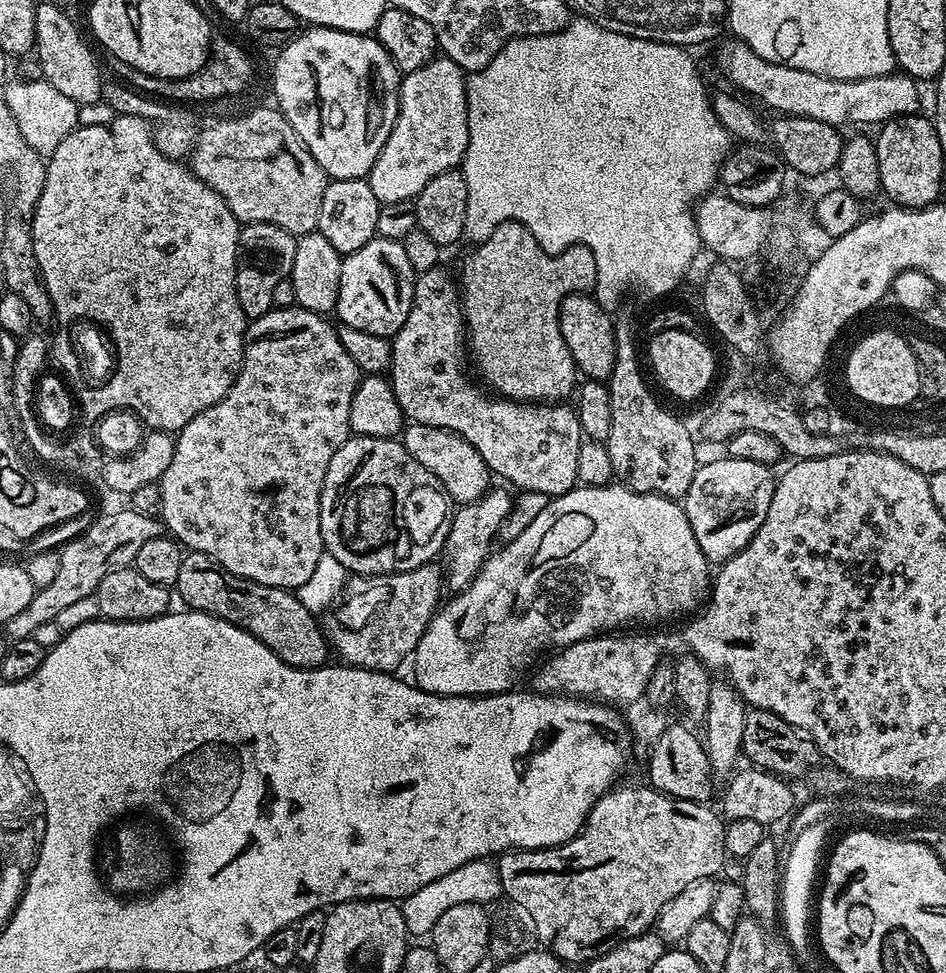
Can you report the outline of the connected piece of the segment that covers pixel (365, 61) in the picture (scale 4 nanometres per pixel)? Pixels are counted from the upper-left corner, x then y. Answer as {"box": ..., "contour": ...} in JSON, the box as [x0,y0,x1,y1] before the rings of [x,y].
{"box":[272,26,402,180],"contour":[[[308,26],[297,34],[290,43],[279,49],[275,56],[276,65],[272,68],[272,92],[276,95],[277,100],[275,100],[275,103],[278,105],[280,113],[290,122],[290,126],[294,126],[298,138],[302,138],[302,142],[310,150],[310,154],[314,154],[314,158],[318,162],[318,166],[322,166],[325,176],[334,180],[365,179],[374,166],[374,162],[378,162],[378,154],[382,150],[382,146],[386,146],[386,138],[390,138],[390,130],[394,126],[396,116],[400,112],[400,81],[402,73],[396,67],[396,63],[390,58],[390,54],[380,45],[375,35],[343,32],[337,28]]]}

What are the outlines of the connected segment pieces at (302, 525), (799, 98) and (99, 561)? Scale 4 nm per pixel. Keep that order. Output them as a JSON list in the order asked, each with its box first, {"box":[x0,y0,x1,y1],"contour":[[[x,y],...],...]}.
[{"box":[158,306,362,590],"contour":[[[299,306],[291,308],[275,308],[271,312],[262,314],[251,321],[246,328],[247,344],[244,350],[244,365],[236,375],[232,388],[214,406],[202,410],[190,421],[185,428],[180,429],[175,437],[175,448],[170,466],[161,474],[158,481],[161,504],[160,513],[162,524],[168,528],[173,537],[185,549],[201,552],[204,557],[211,560],[213,565],[226,569],[230,574],[238,574],[242,578],[250,578],[254,582],[262,582],[266,586],[278,586],[295,590],[314,574],[314,566],[318,566],[318,558],[325,555],[322,526],[320,525],[320,499],[324,489],[326,470],[330,466],[330,458],[350,435],[350,402],[354,402],[354,390],[360,384],[362,373],[360,367],[346,352],[346,346],[338,338],[336,328],[328,325],[323,315],[311,312]]]},{"box":[716,38,921,126],"contour":[[[728,38],[721,46],[716,60],[720,63],[725,78],[733,84],[729,84],[733,89],[739,90],[753,101],[761,100],[766,107],[773,108],[773,113],[776,114],[805,116],[837,126],[844,126],[844,123],[879,126],[888,120],[915,116],[921,111],[921,85],[903,74],[839,80],[833,76],[814,74],[810,70],[798,70],[789,64],[770,62],[754,54],[745,40],[735,38]]]},{"box":[6,510,162,641],"contour":[[[135,510],[128,512],[112,512],[109,516],[100,516],[81,536],[76,536],[65,548],[59,549],[58,575],[54,582],[45,588],[37,588],[32,596],[30,606],[22,610],[22,614],[14,614],[6,625],[6,631],[12,635],[13,641],[24,640],[45,625],[58,618],[66,606],[71,606],[87,596],[95,597],[96,588],[110,574],[119,568],[127,568],[135,561],[138,550],[156,536],[161,535],[162,524],[155,515]]]}]

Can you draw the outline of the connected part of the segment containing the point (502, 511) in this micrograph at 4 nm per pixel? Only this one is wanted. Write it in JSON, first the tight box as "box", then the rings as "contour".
{"box":[442,487,513,593],"contour":[[[493,487],[474,502],[461,504],[453,511],[452,525],[442,553],[442,560],[446,565],[446,584],[447,587],[448,584],[452,587],[453,593],[463,592],[471,584],[473,578],[480,573],[480,567],[488,561],[493,551],[492,543],[495,542],[496,535],[499,534],[500,527],[504,524],[504,519],[512,512],[511,494],[513,493],[507,487],[499,487]]]}

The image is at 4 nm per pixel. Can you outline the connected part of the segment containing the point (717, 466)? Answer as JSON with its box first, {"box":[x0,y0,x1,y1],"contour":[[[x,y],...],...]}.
{"box":[682,459,777,566],"contour":[[[723,459],[701,463],[694,482],[690,482],[690,490],[682,498],[690,530],[694,530],[694,538],[698,538],[698,546],[712,566],[723,564],[754,538],[766,518],[766,510],[770,510],[770,498],[774,498],[777,482],[773,469],[767,464]]]}

